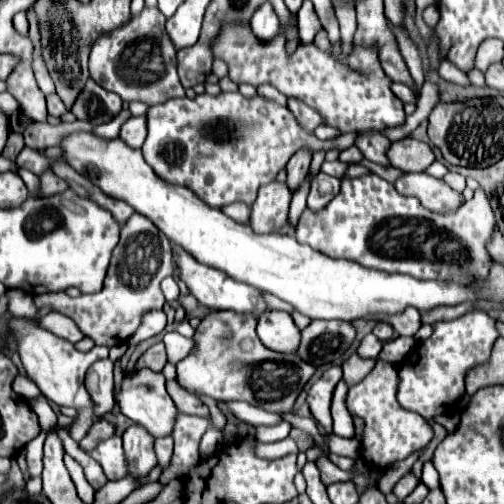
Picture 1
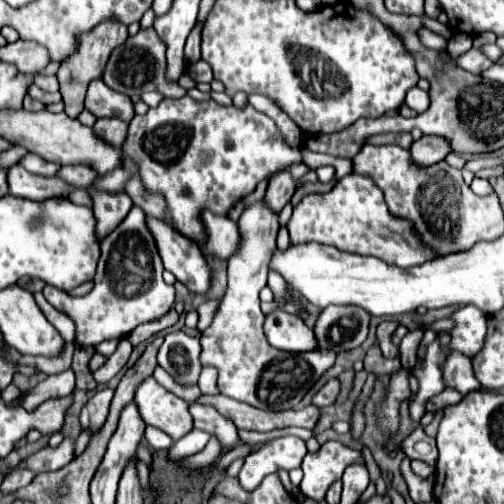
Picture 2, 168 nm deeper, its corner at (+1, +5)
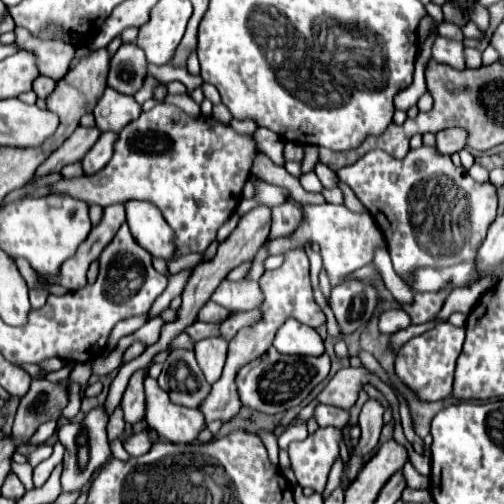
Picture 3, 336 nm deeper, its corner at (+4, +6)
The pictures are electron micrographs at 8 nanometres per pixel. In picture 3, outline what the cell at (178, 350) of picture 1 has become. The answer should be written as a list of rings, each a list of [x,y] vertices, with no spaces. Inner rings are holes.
[[[170,350],[162,374],[158,376],[158,386],[174,404],[188,408],[200,408],[212,388],[190,350]]]

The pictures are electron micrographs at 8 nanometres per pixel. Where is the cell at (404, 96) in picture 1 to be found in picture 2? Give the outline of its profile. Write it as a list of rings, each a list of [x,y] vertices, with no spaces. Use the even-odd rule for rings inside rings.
[[[411,87],[411,89],[407,91],[405,105],[409,105],[411,109],[415,109],[417,113],[423,113],[423,111],[429,107],[429,95],[427,95],[427,91],[423,91],[423,89],[419,89],[419,87]]]

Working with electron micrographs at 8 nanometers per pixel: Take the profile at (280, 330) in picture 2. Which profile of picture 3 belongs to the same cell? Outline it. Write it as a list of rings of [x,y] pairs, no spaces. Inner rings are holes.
[[[296,320],[284,322],[284,326],[276,332],[274,348],[280,350],[282,354],[298,354],[298,356],[324,354],[324,342],[318,336],[318,332]]]

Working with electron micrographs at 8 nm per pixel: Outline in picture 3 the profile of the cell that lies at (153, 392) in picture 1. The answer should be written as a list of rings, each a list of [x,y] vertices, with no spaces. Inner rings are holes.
[[[150,376],[144,380],[144,388],[146,388],[146,420],[150,426],[148,438],[152,442],[156,442],[158,436],[176,444],[194,442],[206,426],[204,414],[200,410],[172,404],[170,398],[158,388],[158,382]]]

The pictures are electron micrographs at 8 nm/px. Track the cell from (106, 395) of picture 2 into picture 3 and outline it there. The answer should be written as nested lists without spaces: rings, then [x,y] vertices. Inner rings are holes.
[[[94,408],[80,424],[78,422],[66,422],[58,428],[58,440],[66,446],[64,454],[64,470],[60,476],[62,482],[62,492],[80,492],[86,484],[92,482],[96,470],[110,458],[110,446],[108,446],[108,436],[106,436],[106,424],[108,416],[104,408]]]

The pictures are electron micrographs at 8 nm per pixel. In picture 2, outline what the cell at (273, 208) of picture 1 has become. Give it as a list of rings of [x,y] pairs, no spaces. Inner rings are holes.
[[[259,199],[239,217],[243,231],[243,247],[239,255],[229,261],[229,287],[211,321],[201,333],[201,367],[215,367],[219,371],[219,391],[231,399],[249,403],[259,409],[285,411],[293,409],[311,385],[335,363],[335,351],[307,351],[289,353],[275,349],[263,335],[263,311],[259,307],[259,291],[267,285],[267,259],[271,245],[275,245],[279,231],[279,213],[269,209],[265,199]]]

